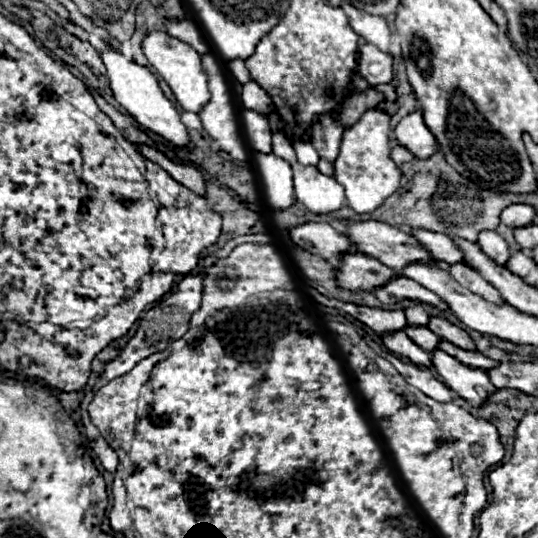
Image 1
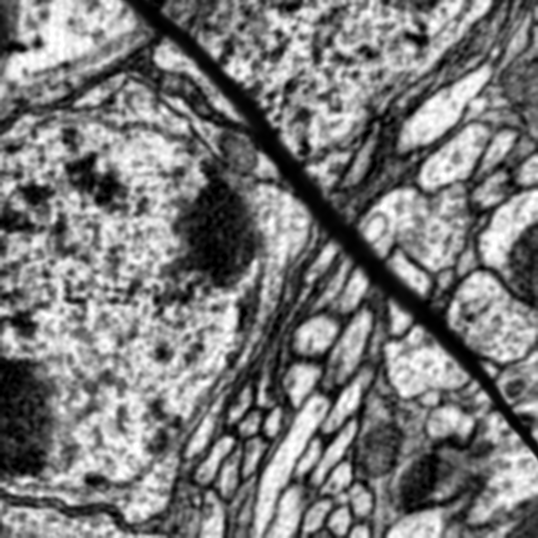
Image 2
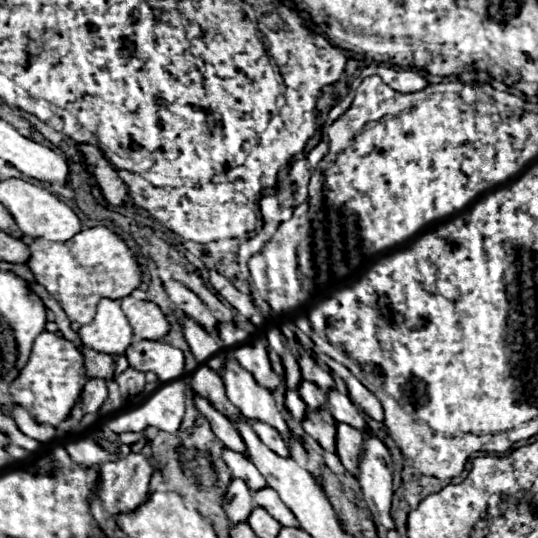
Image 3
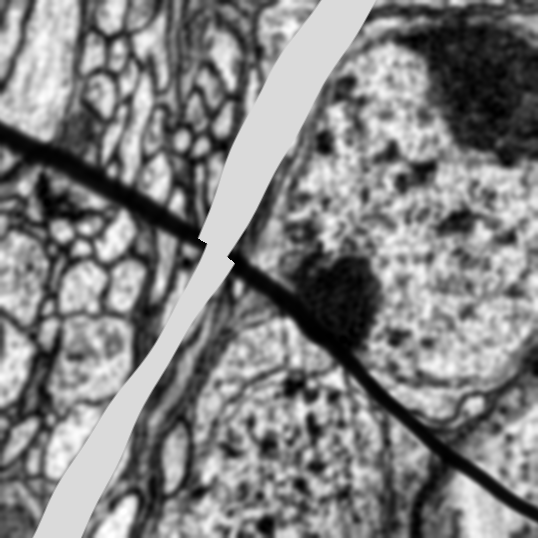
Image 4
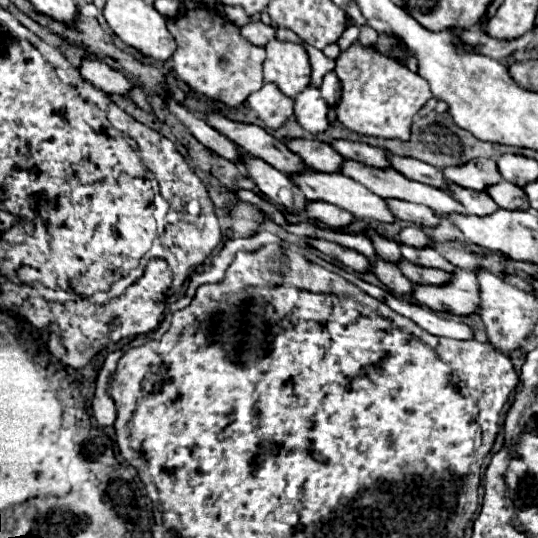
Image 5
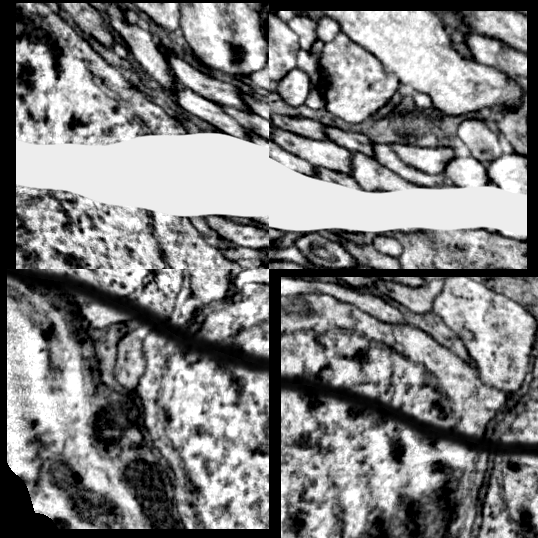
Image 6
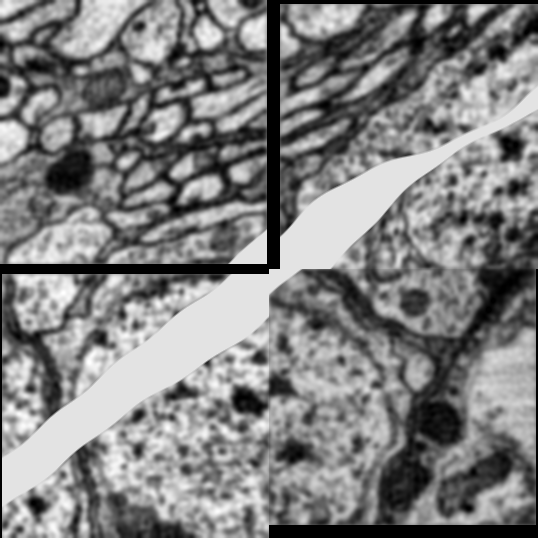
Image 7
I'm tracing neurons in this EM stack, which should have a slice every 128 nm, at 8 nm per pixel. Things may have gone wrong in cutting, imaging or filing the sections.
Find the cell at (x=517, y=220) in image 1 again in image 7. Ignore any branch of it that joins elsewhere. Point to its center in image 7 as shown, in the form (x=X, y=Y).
(x=95, y=126)

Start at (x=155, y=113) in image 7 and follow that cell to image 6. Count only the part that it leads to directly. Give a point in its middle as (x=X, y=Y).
(x=372, y=177)

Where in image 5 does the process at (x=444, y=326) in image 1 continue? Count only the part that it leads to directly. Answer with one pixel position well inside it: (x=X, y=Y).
(x=429, y=258)

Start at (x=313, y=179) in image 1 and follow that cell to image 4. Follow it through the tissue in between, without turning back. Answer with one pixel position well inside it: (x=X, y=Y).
(x=117, y=238)

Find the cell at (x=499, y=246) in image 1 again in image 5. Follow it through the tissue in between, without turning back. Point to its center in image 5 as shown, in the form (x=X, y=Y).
(x=415, y=170)

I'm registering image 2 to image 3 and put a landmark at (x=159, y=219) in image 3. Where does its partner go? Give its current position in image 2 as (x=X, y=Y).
(x=345, y=193)

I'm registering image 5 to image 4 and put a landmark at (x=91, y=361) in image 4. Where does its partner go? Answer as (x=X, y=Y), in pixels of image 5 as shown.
(x=217, y=72)

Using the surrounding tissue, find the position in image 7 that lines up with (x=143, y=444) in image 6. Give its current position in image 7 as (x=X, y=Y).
(x=415, y=454)

